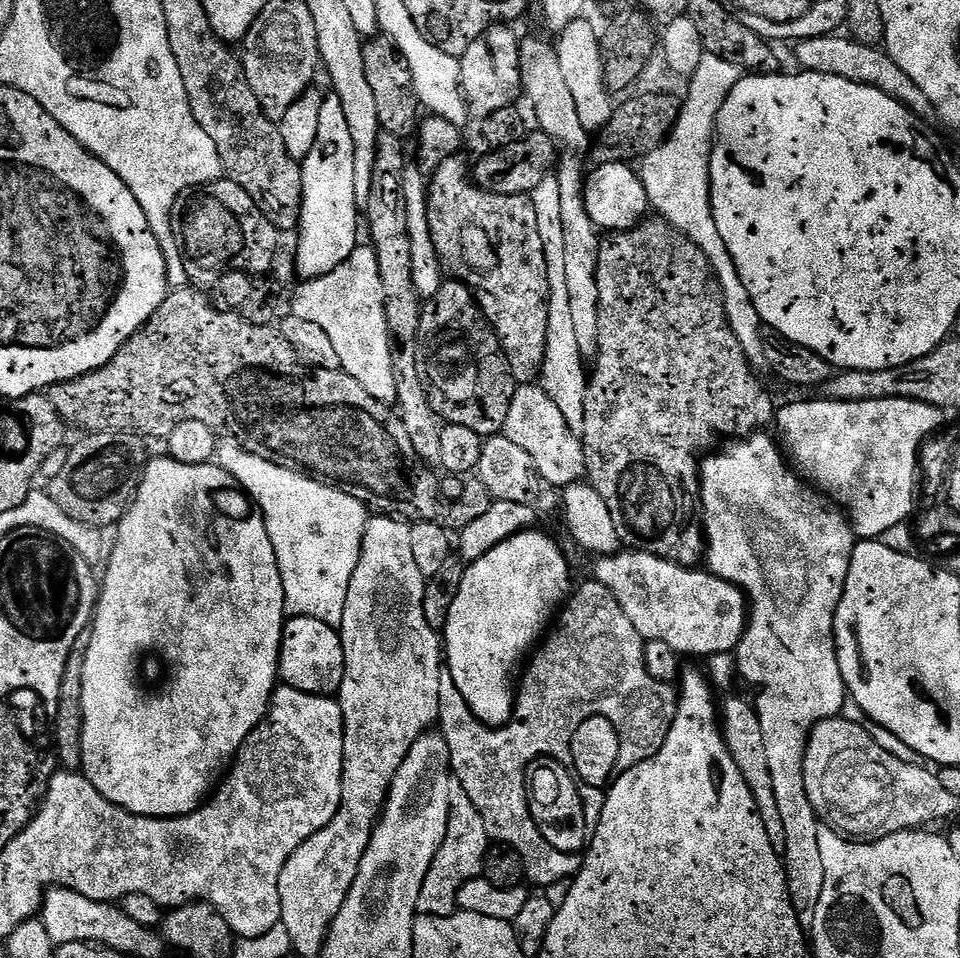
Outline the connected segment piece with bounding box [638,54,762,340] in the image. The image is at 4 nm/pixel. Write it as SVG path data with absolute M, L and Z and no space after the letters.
M706 54L702 62L698 62L698 70L694 70L687 81L688 97L683 97L680 117L674 130L664 143L657 146L649 156L643 157L638 171L641 182L646 186L649 205L655 211L657 208L660 211L657 213L669 224L689 236L711 261L717 283L724 295L728 321L737 336L744 340L762 328L762 321L734 266L734 258L730 258L730 250L726 250L726 242L722 242L722 234L718 234L710 198L710 158L716 134L716 119L722 110L722 102L726 102L730 90L734 90L741 78L741 69L735 64Z

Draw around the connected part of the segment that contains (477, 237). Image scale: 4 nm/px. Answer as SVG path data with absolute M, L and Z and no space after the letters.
M457 154L446 158L427 181L428 225L434 238L434 250L438 250L441 269L475 292L476 301L504 347L517 385L536 384L544 370L548 341L548 267L542 234L538 234L538 214L534 214L534 206L527 195L507 196L478 187L470 175L470 164L462 157Z

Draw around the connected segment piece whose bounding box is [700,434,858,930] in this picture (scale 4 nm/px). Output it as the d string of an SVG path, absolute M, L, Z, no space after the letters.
M752 434L747 438L736 438L731 442L725 443L728 445L725 446L724 453L720 456L720 484L708 484L708 482L704 482L700 485L702 522L704 518L702 531L706 537L707 571L711 572L713 576L721 576L724 580L729 580L732 584L738 585L744 591L744 595L750 605L748 609L748 625L744 627L744 633L740 639L739 646L734 649L736 667L742 678L744 675L745 682L753 684L757 688L756 696L754 695L754 707L758 718L762 722L762 738L766 738L766 758L770 761L770 776L774 778L774 796L778 798L778 812L782 814L782 828L786 830L786 842L782 849L782 859L784 862L784 873L788 879L790 902L794 906L800 925L805 930L811 930L814 926L814 914L818 906L818 898L822 898L822 886L824 885L822 853L818 847L818 830L822 826L822 821L817 816L814 806L806 794L804 759L806 758L808 739L814 730L814 726L822 720L839 717L846 708L848 688L844 684L842 670L838 666L836 639L834 638L834 614L838 610L838 602L842 602L842 590L846 586L846 574L850 570L850 558L852 557L854 546L858 542L858 537L852 531L852 525L844 509L829 499L825 493L813 487L811 483L801 479L790 467L781 445L775 439L772 441L770 437L762 435L764 434Z

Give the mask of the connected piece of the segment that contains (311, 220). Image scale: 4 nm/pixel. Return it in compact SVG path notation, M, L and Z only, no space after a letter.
M334 94L325 95L322 111L318 114L318 138L314 138L314 147L302 161L304 173L302 186L304 197L300 207L300 227L296 240L296 268L301 277L311 278L330 274L358 247L356 240L356 215L358 209L354 198L354 141L350 139L350 129L346 127L346 113L342 111L342 102Z

